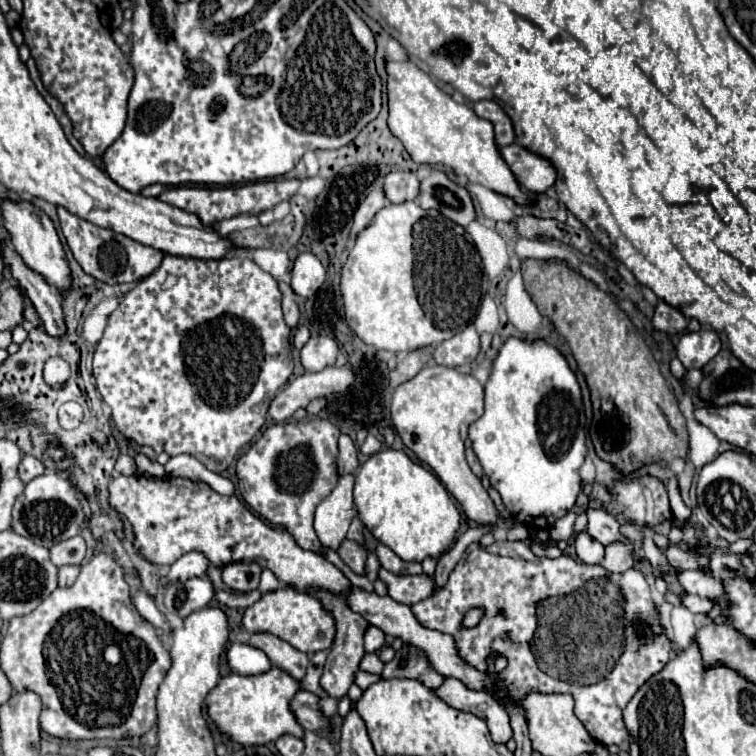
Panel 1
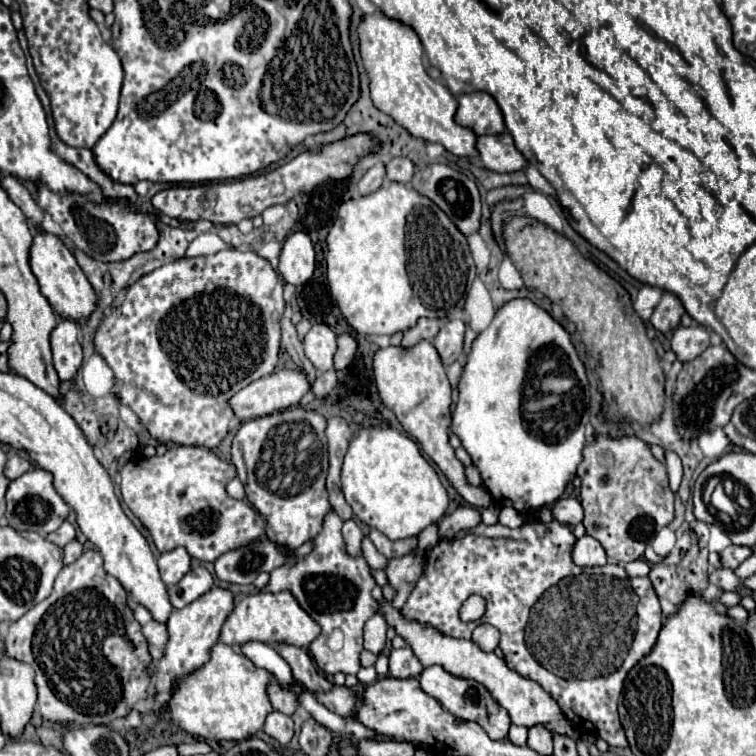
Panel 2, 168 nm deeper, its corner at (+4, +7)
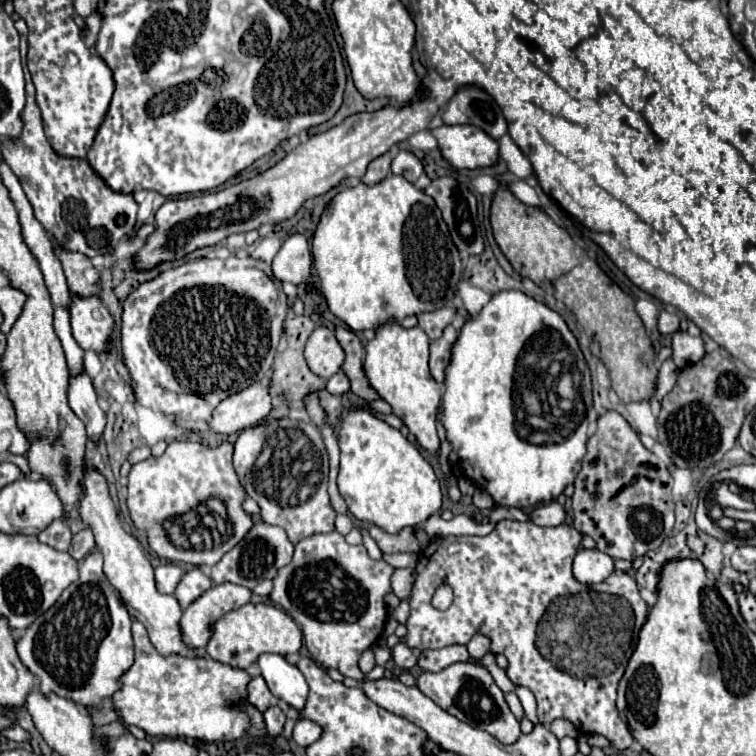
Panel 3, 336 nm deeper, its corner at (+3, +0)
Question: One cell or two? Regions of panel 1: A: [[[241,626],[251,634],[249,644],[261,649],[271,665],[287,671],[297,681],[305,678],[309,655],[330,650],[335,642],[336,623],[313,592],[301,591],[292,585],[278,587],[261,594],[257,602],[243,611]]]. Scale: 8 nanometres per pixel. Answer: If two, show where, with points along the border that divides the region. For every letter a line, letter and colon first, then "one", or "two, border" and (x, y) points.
A: two, border (251, 634), (257, 631), (268, 631), (286, 640), (292, 646), (308, 655)

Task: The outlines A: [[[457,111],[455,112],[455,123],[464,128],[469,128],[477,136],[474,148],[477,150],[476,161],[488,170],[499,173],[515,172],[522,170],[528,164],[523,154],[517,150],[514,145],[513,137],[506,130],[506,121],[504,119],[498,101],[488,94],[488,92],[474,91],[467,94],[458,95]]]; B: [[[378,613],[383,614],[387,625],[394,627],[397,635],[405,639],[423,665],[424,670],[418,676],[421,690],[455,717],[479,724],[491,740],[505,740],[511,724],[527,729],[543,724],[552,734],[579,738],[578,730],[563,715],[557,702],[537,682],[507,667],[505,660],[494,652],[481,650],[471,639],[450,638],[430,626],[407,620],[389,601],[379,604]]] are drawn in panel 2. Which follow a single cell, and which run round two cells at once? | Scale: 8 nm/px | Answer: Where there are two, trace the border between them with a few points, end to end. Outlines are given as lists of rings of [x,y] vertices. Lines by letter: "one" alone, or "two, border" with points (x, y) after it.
A: two, border (505, 130), (503, 129), (499, 133), (477, 136)
B: two, border (424, 667), (438, 664), (453, 675), (478, 681), (506, 710), (512, 723)

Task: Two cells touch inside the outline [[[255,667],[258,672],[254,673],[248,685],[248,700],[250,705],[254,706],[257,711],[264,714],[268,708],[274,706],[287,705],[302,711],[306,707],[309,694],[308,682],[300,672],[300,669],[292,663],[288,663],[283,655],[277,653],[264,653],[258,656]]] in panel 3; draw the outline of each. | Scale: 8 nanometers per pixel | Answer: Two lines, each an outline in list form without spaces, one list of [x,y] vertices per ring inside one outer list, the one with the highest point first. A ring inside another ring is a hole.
[[[264,653],[258,656],[255,667],[264,677],[270,692],[281,700],[282,705],[302,711],[306,707],[309,694],[308,682],[300,669],[288,663],[283,655]]]
[[[258,672],[254,673],[253,679],[248,685],[247,702],[250,702],[250,705],[263,714],[270,707],[282,706],[281,700],[272,695],[266,680]]]

